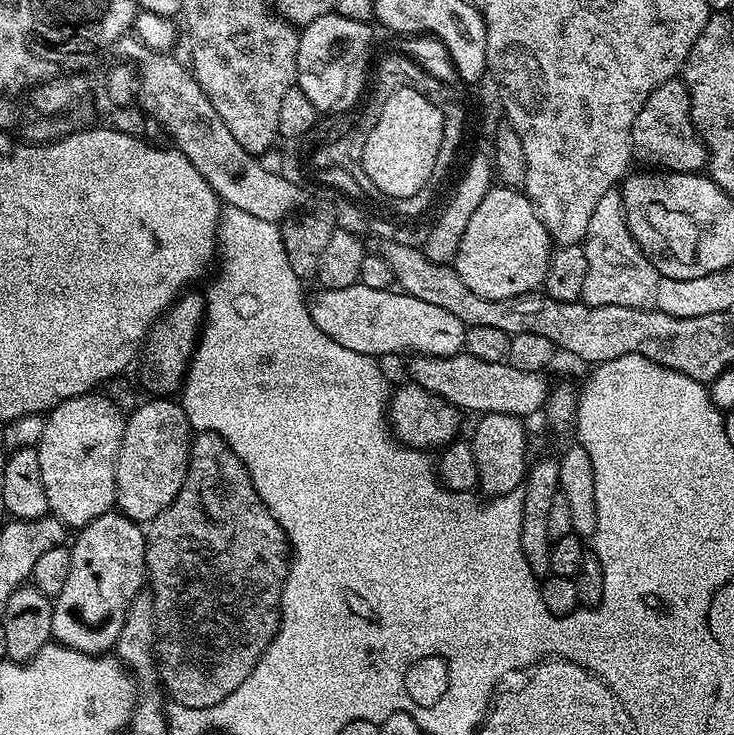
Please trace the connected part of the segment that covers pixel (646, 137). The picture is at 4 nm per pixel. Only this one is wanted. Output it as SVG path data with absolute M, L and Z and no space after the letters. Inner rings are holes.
M673 78L662 82L662 86L655 88L650 98L646 98L642 110L638 110L638 118L634 118L632 151L635 159L644 163L641 165L651 166L653 169L665 172L700 172L707 165L708 148L699 132L696 131L696 123L692 121L690 94L683 79Z

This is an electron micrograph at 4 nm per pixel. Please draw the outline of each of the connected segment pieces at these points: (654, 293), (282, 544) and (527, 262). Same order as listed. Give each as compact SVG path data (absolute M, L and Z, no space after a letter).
M613 190L598 198L594 215L582 241L586 250L586 283L582 286L583 303L590 306L630 306L652 308L660 299L662 277L648 255L636 245L626 222L624 197Z
M202 432L193 439L192 449L188 455L186 482L182 482L182 490L178 490L178 498L174 498L174 502L170 502L170 506L166 506L162 514L147 521L144 541L146 542L146 580L152 594L152 608L156 612L154 652L158 657L158 676L162 681L163 691L169 692L175 703L187 708L214 706L222 702L222 698L234 694L234 690L238 690L238 686L242 686L242 682L250 678L250 670L254 670L256 663L263 658L264 652L276 636L276 631L280 629L280 603L290 563L288 536L274 518L274 514L270 514L270 510L262 502L260 495L257 494L254 482L246 466L238 458L238 454L234 454L234 450L216 432Z
M494 186L482 198L478 210L474 210L470 222L466 225L466 234L462 234L462 242L458 242L458 254L454 261L454 267L474 290L474 294L482 294L482 298L497 300L498 298L514 298L518 294L535 292L541 287L548 273L548 264L552 260L554 245L544 223L538 218L536 207L523 191L515 188Z

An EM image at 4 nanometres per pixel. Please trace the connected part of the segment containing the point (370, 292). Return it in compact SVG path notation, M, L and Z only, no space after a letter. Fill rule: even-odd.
M355 284L354 286L346 286L345 288L324 288L316 297L311 297L310 311L312 313L312 321L314 326L318 326L318 330L322 330L322 334L326 334L331 340L336 340L338 346L346 346L346 350L354 350L358 354L366 354L377 358L385 358L384 356L392 356L395 352L408 352L407 354L415 354L418 356L455 356L465 347L465 331L466 325L458 318L454 318L454 314L450 314L450 310L442 310L442 306L430 306L430 302L422 302L422 298L414 298L403 290L389 289L370 289L364 284Z

